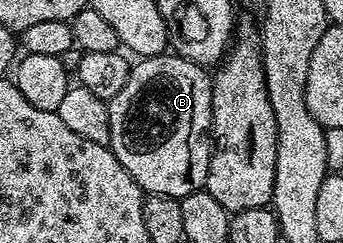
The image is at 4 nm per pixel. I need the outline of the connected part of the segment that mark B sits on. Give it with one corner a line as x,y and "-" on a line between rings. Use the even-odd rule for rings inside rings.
176,52
156,54
154,58
141,58
138,63
138,66
136,63
130,69
127,76
127,84
123,84
123,89
119,92
119,96
115,96
108,103
109,123
111,124
111,136
109,137
108,147
119,160
119,164
123,164
123,168
127,168
127,172
139,183
142,191
171,196
172,198
185,198
191,192
202,189
207,180
209,158
213,154
213,143
211,141
211,131
213,129
213,83
210,75
202,67
198,66
196,62
188,62
186,58
182,58

